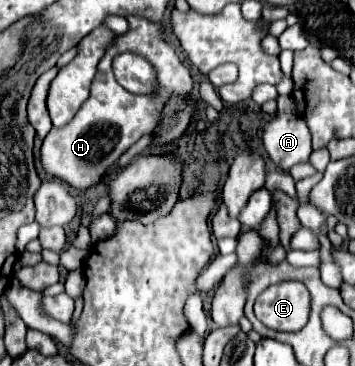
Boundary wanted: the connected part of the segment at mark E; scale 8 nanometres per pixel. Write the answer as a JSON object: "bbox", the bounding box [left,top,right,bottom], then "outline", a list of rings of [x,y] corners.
{"bbox":[254,283,310,331],"outline":[[[304,283],[270,285],[254,303],[256,317],[274,331],[300,331],[310,315],[310,293]]]}

